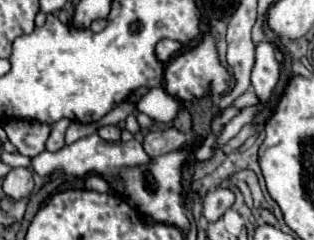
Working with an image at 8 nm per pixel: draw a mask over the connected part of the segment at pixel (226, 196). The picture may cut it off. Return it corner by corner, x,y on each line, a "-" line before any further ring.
217,187
207,191
203,199
203,215
207,221
217,221
235,201
235,195
227,187

